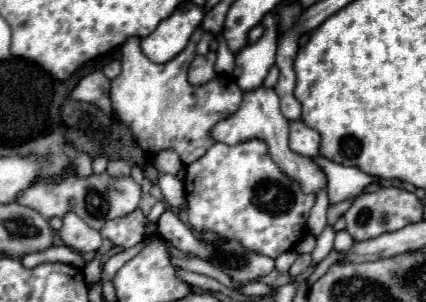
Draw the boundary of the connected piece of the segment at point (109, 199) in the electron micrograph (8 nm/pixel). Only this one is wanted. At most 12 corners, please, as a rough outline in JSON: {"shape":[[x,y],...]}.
{"shape":[[132,177],[36,183],[16,203],[44,219],[72,211],[92,229],[132,213]]}

